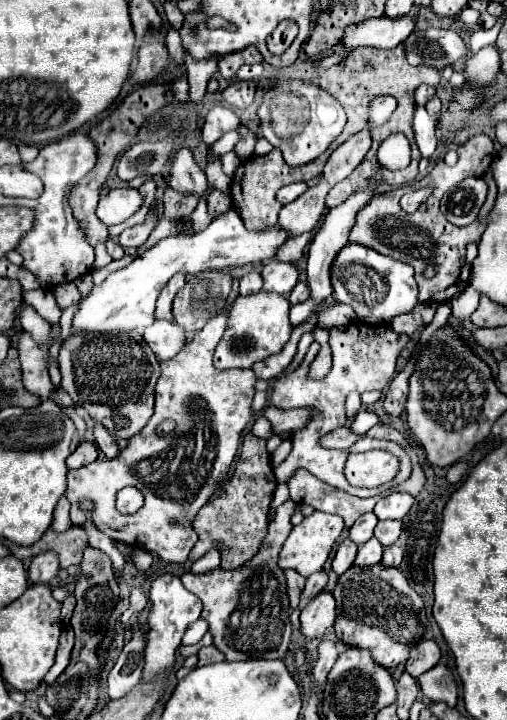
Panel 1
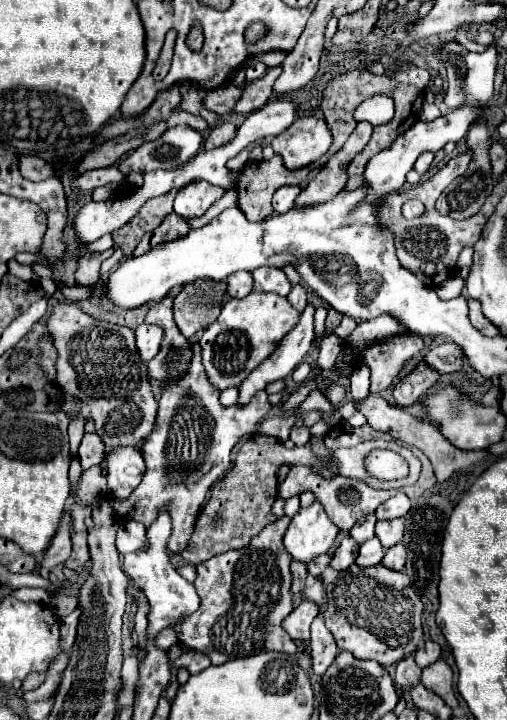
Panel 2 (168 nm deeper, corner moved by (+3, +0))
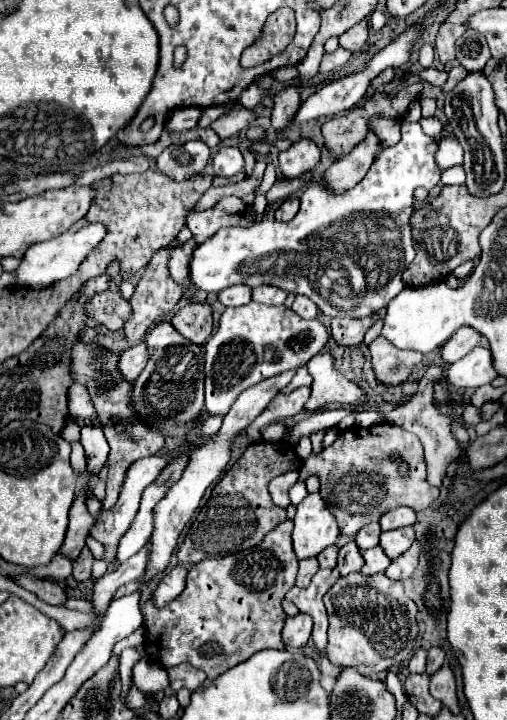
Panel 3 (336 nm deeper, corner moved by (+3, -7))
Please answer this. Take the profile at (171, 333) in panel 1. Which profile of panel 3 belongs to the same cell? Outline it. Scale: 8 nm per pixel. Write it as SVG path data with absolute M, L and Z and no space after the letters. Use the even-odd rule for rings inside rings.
M136 343L134 347L130 347L128 351L124 351L120 355L120 361L118 361L118 371L124 375L126 381L134 381L140 371L144 369L144 363L148 363L148 349L144 347L144 343Z

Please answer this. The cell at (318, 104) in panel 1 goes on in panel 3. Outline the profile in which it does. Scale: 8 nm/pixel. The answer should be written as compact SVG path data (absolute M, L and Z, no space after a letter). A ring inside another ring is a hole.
M310 139L296 141L288 151L280 151L278 167L284 179L296 179L314 169L320 161L320 149Z

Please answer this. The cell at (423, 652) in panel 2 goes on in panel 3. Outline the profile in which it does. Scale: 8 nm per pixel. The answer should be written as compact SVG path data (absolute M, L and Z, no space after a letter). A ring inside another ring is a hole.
M438 647L428 649L428 663L426 663L426 671L432 675L432 673L436 673L442 665L444 665L444 651L438 649Z

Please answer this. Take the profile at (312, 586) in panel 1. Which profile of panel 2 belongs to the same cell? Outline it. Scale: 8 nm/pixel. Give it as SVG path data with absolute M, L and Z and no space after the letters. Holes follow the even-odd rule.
M324 554L324 556L318 556L316 560L312 560L312 564L308 564L308 574L310 576L320 576L324 572L324 568L330 564L330 554Z

